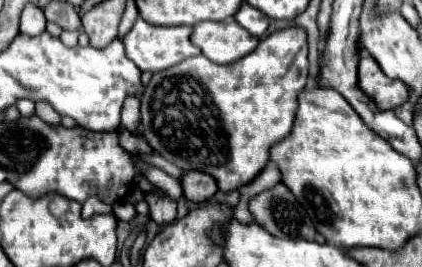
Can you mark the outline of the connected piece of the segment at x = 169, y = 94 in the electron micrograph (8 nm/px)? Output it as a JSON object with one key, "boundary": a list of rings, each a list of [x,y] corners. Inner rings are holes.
{"boundary":[[[291,26],[277,30],[259,40],[253,54],[221,66],[209,62],[203,54],[187,58],[169,70],[155,72],[141,94],[141,130],[149,146],[177,168],[203,170],[217,180],[219,190],[229,192],[249,184],[269,162],[269,150],[285,138],[295,120],[297,100],[309,82],[307,60],[307,32]]]}

